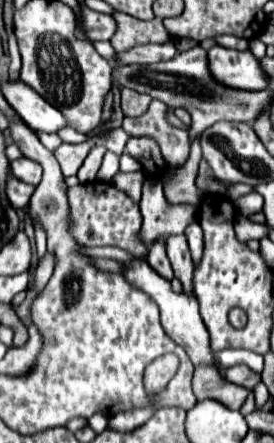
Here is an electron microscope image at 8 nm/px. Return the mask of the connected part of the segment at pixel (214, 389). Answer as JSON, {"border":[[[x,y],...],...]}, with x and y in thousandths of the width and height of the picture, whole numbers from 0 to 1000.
{"border":[[[745,819],[715,824],[701,869],[723,905],[796,901],[803,910],[825,910],[825,919],[839,923],[876,923],[898,896],[912,892],[912,878],[825,860],[781,824],[745,824]]]}

